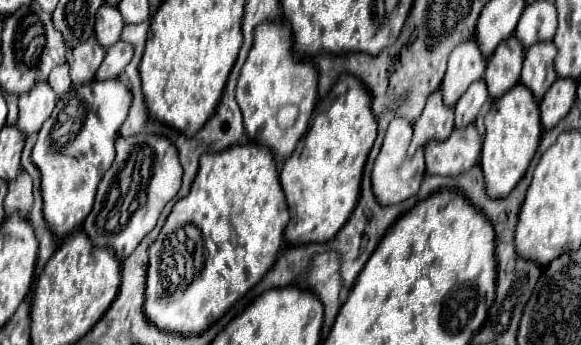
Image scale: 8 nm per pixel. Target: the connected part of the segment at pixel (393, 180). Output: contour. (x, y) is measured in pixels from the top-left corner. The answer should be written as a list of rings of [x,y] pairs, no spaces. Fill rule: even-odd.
[[[397,117],[395,121],[391,121],[383,147],[375,159],[373,165],[373,193],[377,197],[377,201],[381,205],[395,205],[401,203],[409,197],[413,197],[419,191],[419,185],[425,177],[425,161],[423,161],[423,149],[417,149],[413,157],[409,157],[407,149],[409,149],[409,141],[411,141],[411,123],[403,121],[401,117]]]

